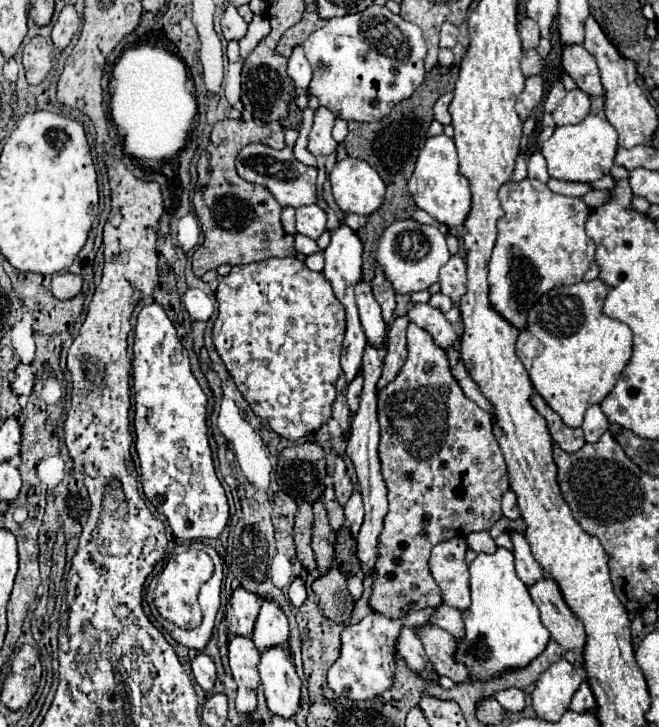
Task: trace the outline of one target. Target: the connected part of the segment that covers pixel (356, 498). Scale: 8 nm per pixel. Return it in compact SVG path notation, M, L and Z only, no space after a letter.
M354 492L350 496L350 500L346 502L344 506L344 512L346 512L346 526L350 528L352 536L358 536L360 532L360 526L364 522L364 506L362 506L362 498L360 498L360 492Z

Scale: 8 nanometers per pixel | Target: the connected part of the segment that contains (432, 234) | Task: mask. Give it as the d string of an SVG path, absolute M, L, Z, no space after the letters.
M412 218L392 222L384 230L376 250L378 264L384 268L386 278L400 294L428 290L434 282L438 282L438 270L448 262L448 258L450 258L450 252L446 248L444 232L438 226L426 226Z

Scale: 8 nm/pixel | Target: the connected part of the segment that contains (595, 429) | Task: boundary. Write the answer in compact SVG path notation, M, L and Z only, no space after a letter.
M596 404L596 406L590 406L588 410L586 410L586 414L584 414L584 422L582 422L582 432L584 432L584 438L586 438L586 442L590 442L590 444L594 444L596 440L600 440L600 436L608 430L608 420L606 420L606 416L602 414L602 410L600 410L600 406Z

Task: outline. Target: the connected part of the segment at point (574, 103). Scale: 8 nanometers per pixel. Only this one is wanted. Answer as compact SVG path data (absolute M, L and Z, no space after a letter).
M576 88L566 92L566 96L560 100L552 116L556 126L570 126L570 124L580 124L588 116L588 112L590 112L590 96Z

